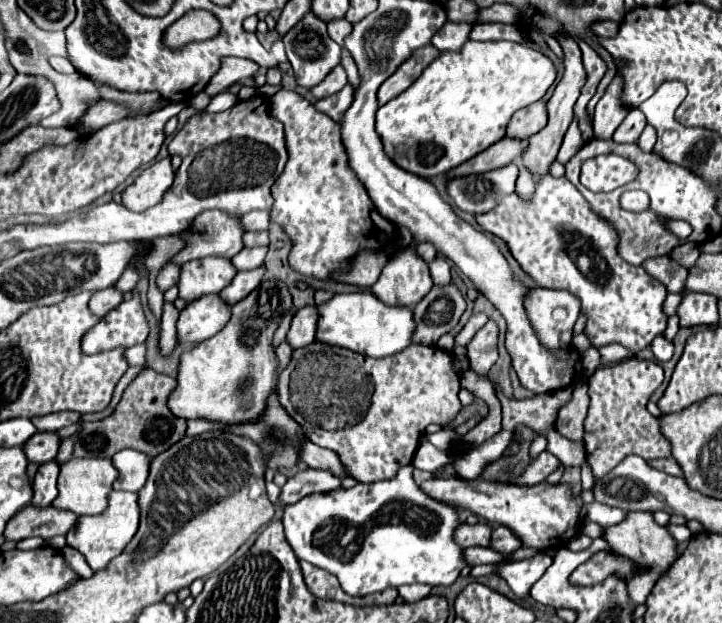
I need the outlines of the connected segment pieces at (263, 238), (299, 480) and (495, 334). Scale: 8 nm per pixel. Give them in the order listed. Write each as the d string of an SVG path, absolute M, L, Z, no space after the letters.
M245 232L243 242L249 248L251 246L267 246L269 244L269 236L267 236L267 232Z
M307 468L287 480L287 484L283 486L283 492L281 492L281 506L293 504L293 502L301 500L303 496L309 496L315 492L331 492L339 486L341 486L339 476L335 476L327 470Z
M489 320L467 344L467 356L471 370L477 374L487 374L489 368L497 360L497 340L499 340L499 328L493 320Z

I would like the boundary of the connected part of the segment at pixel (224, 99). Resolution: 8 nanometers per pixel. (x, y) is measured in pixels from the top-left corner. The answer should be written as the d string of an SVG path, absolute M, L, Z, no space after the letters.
M219 92L217 96L211 98L211 104L207 106L205 112L225 112L225 110L229 110L235 104L237 104L237 96L235 94L231 94L231 92Z

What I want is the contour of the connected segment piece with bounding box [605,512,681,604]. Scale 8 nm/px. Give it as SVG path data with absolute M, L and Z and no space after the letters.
M629 512L625 522L613 526L613 528L605 528L605 540L611 544L611 548L615 552L619 552L621 556L633 560L635 564L641 566L641 572L635 572L633 578L627 582L629 588L629 596L633 600L633 604L643 604L649 596L649 592L653 590L655 582L673 566L673 562L681 556L677 550L677 540L667 532L665 526L659 526L653 520L651 512Z

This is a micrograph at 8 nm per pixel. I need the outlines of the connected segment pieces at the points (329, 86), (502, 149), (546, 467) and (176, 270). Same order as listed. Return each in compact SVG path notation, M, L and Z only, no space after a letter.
M337 66L337 68L333 68L333 72L329 72L329 76L327 76L321 84L317 84L317 88L313 88L311 92L313 92L313 96L315 96L317 100L321 100L321 98L325 98L325 96L337 94L345 84L347 84L345 68L343 68L343 66Z
M519 138L499 140L497 144L493 144L493 148L487 148L485 152L481 152L481 156L475 156L473 160L467 160L465 164L461 164L461 168L455 168L453 172L449 172L447 178L465 176L465 174L481 174L481 172L503 168L515 162L525 152L525 148L527 148L525 140L519 140Z
M545 450L535 460L529 462L529 466L525 468L525 472L521 476L517 476L509 482L517 484L517 486L535 486L535 484L543 482L557 466L559 466L559 460L551 452Z
M167 264L165 268L161 268L161 276L157 276L157 286L165 292L165 290L169 290L171 286L175 286L177 284L177 280L179 280L179 274L181 274L181 268L177 266L177 264Z

